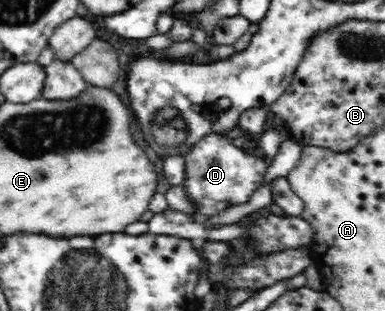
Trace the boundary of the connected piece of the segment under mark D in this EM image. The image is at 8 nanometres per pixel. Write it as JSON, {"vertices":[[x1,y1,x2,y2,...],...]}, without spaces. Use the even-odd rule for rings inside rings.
{"vertices":[[211,134,184,154,186,178,182,184,195,209,204,216,249,201,249,197,261,187,268,169,260,152,242,150,229,141,227,137]]}

